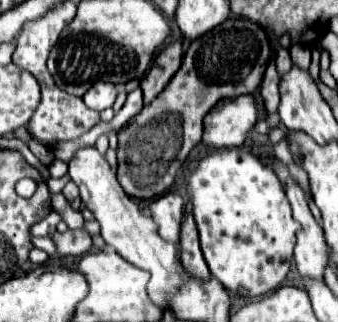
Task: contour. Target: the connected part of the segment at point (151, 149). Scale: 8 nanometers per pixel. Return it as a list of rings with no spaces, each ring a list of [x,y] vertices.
[[[229,18],[205,36],[193,40],[185,52],[183,64],[177,74],[169,80],[165,90],[143,110],[133,116],[121,130],[119,130],[119,146],[117,146],[117,180],[125,188],[131,198],[151,200],[161,196],[173,184],[177,170],[189,156],[191,148],[199,144],[203,134],[203,118],[205,114],[221,100],[221,98],[237,98],[243,94],[251,94],[261,84],[269,62],[269,38],[259,24],[253,24],[243,18]]]

